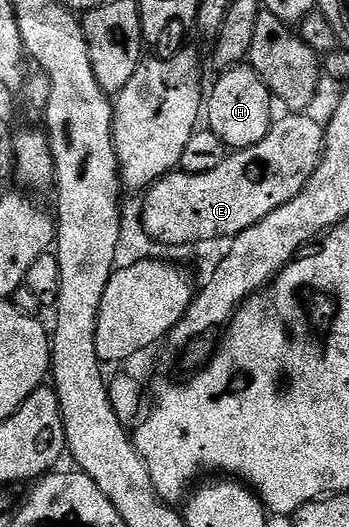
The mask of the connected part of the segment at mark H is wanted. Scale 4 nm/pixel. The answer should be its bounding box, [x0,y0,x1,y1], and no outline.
[204,63,276,151]

